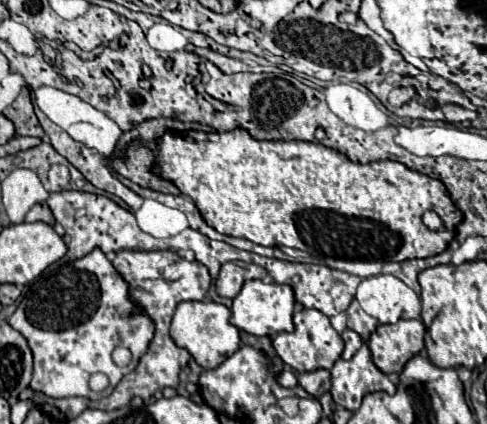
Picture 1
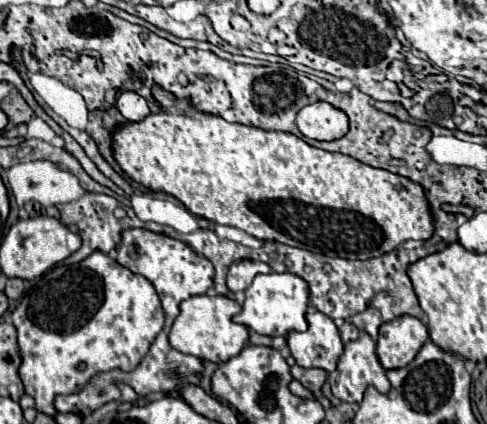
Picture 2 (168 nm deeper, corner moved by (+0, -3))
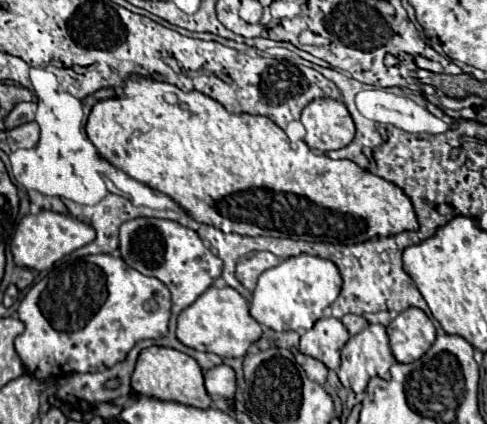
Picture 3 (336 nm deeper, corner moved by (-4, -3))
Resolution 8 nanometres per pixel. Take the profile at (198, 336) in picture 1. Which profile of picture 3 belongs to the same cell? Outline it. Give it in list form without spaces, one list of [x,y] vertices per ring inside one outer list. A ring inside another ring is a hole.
[[[210,286],[194,304],[180,312],[176,336],[182,344],[200,352],[212,352],[222,358],[242,358],[250,344],[262,336],[262,326],[250,316],[248,302],[238,290],[230,286]]]

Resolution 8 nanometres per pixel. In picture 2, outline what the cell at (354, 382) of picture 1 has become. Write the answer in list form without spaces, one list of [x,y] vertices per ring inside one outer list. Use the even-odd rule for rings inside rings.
[[[362,332],[358,340],[344,346],[344,354],[338,360],[336,370],[328,376],[332,394],[342,402],[362,402],[362,394],[368,386],[388,394],[390,382],[386,370],[378,362],[376,344]]]

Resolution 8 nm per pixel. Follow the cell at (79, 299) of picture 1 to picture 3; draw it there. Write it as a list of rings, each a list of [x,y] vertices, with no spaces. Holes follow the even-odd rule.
[[[96,254],[78,260],[62,260],[54,264],[54,268],[40,282],[36,282],[20,302],[18,318],[26,324],[26,330],[14,340],[14,346],[26,372],[38,380],[64,376],[68,372],[100,372],[124,360],[136,342],[164,336],[168,332],[170,306],[168,286],[158,278],[144,276],[130,268],[122,258]]]

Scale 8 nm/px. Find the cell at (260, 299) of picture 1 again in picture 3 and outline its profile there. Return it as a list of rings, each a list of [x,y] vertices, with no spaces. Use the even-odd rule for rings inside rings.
[[[298,254],[282,260],[278,266],[262,272],[254,298],[250,302],[250,316],[272,328],[272,330],[310,330],[316,320],[322,318],[324,308],[328,308],[342,290],[342,276],[332,260]]]

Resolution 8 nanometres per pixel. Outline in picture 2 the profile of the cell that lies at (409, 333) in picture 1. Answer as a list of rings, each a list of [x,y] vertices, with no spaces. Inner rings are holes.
[[[400,316],[380,326],[376,354],[386,370],[404,368],[426,344],[428,330],[414,316]]]

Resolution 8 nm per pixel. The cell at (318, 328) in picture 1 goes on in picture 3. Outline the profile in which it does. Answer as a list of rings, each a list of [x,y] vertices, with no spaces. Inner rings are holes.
[[[320,318],[310,330],[306,330],[300,338],[300,350],[316,360],[320,360],[326,368],[340,368],[340,350],[348,342],[350,334],[338,318]]]

